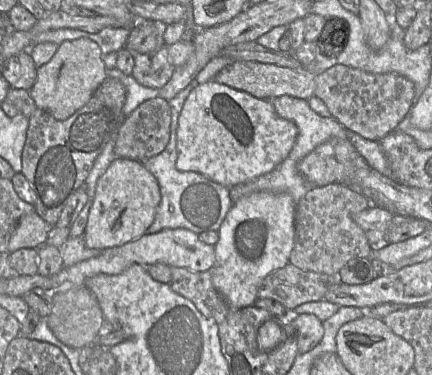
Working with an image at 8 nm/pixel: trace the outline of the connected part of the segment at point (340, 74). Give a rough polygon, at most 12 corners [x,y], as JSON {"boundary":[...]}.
{"boundary":[[342,64],[314,95],[347,130],[379,141],[414,104],[414,83]]}

